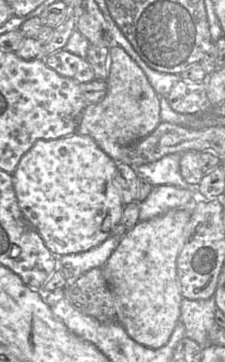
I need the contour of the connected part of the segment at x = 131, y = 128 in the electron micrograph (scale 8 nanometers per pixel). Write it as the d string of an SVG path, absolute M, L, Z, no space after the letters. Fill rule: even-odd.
M119 47L109 49L107 94L96 104L87 105L81 114L77 133L92 138L115 163L125 149L151 134L161 123L160 99L143 70Z

